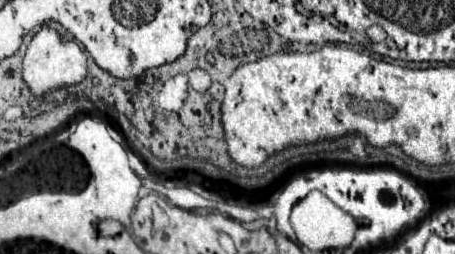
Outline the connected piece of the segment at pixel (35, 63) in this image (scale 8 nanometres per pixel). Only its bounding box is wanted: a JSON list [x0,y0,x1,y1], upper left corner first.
[22,25,88,95]

